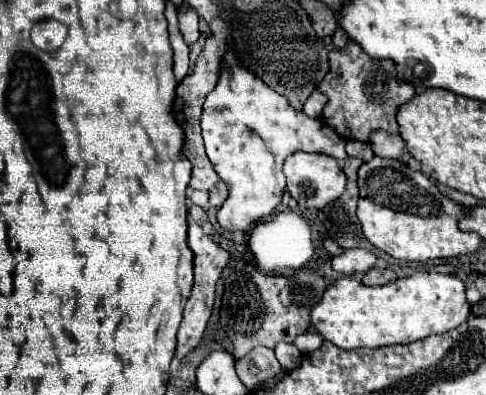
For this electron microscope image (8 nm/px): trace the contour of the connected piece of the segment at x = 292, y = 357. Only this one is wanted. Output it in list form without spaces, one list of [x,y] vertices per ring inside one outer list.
[[[280,342],[276,348],[274,348],[274,354],[280,362],[280,366],[284,370],[294,370],[296,366],[300,366],[300,360],[302,360],[302,354],[300,350],[294,346],[294,344],[288,344],[288,342]]]

